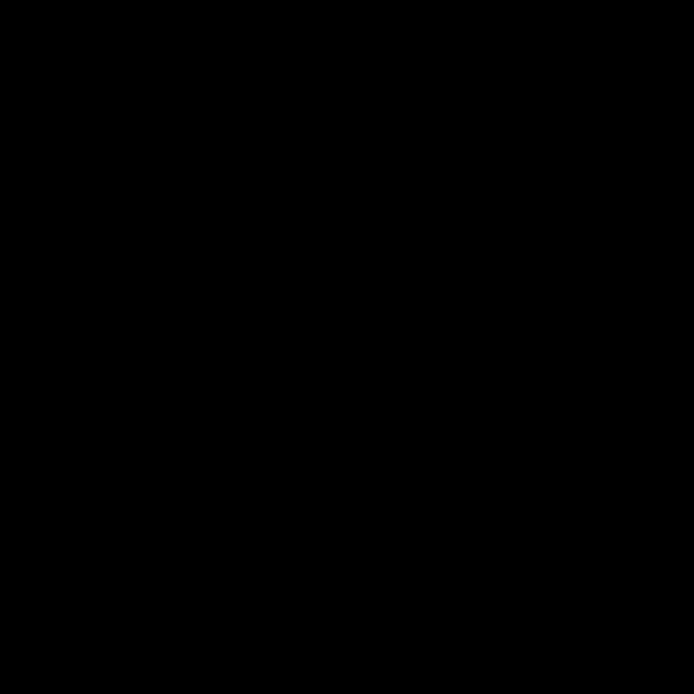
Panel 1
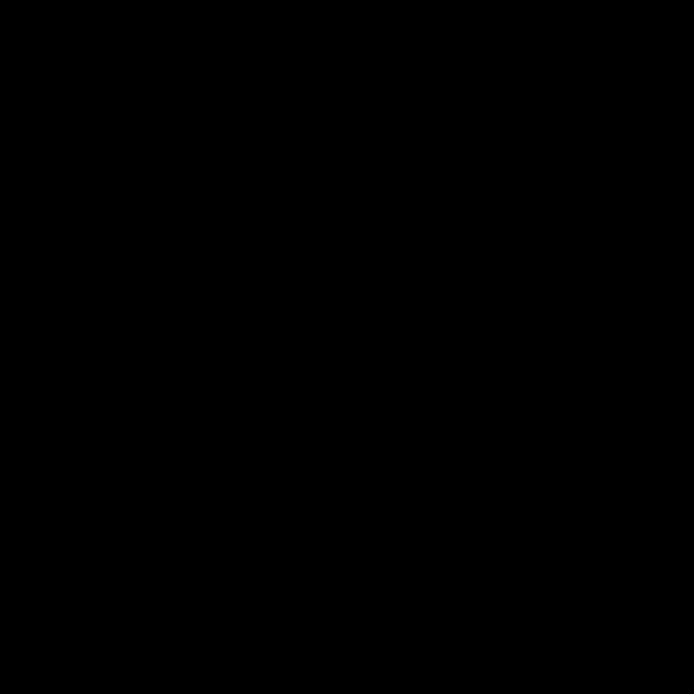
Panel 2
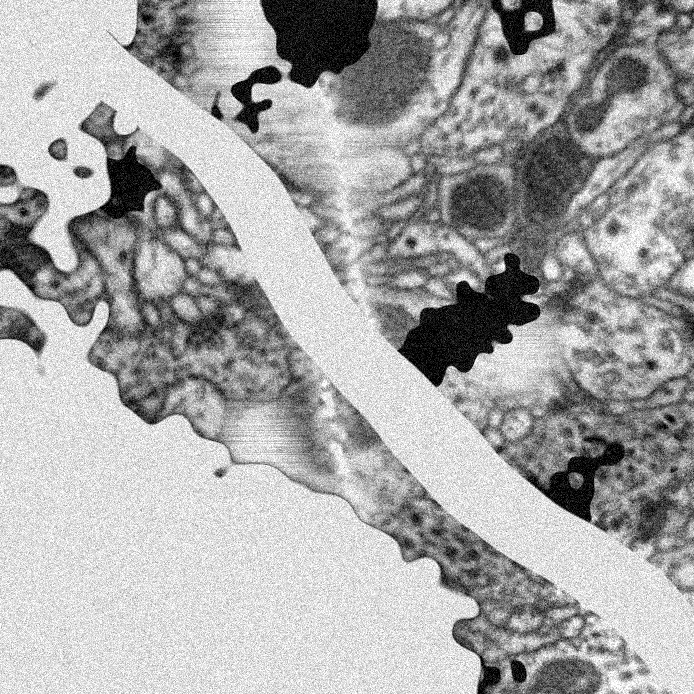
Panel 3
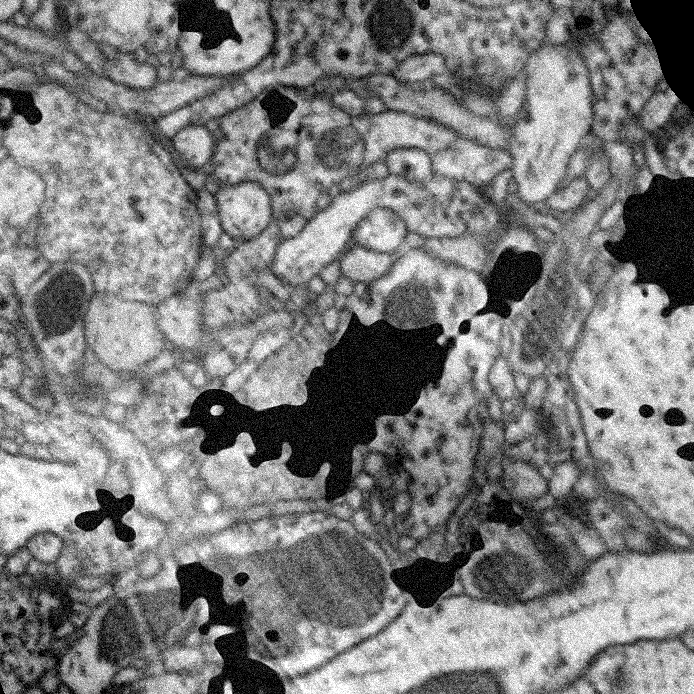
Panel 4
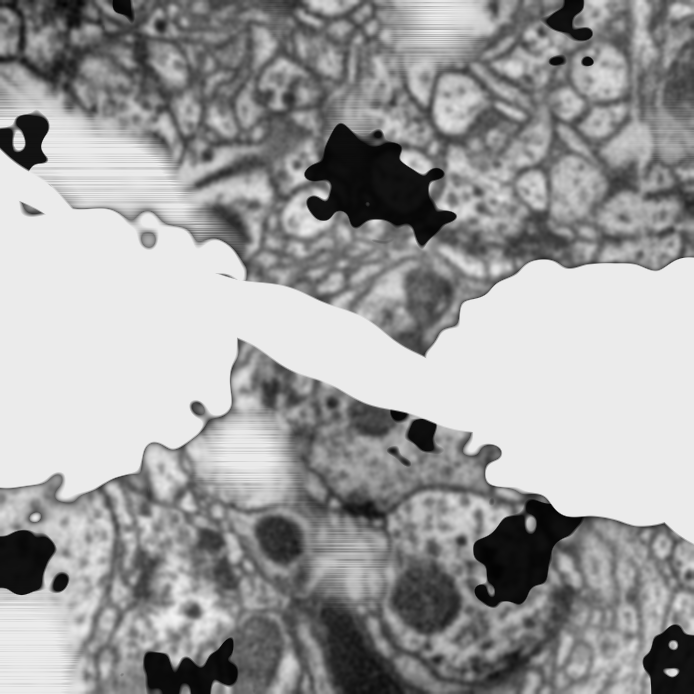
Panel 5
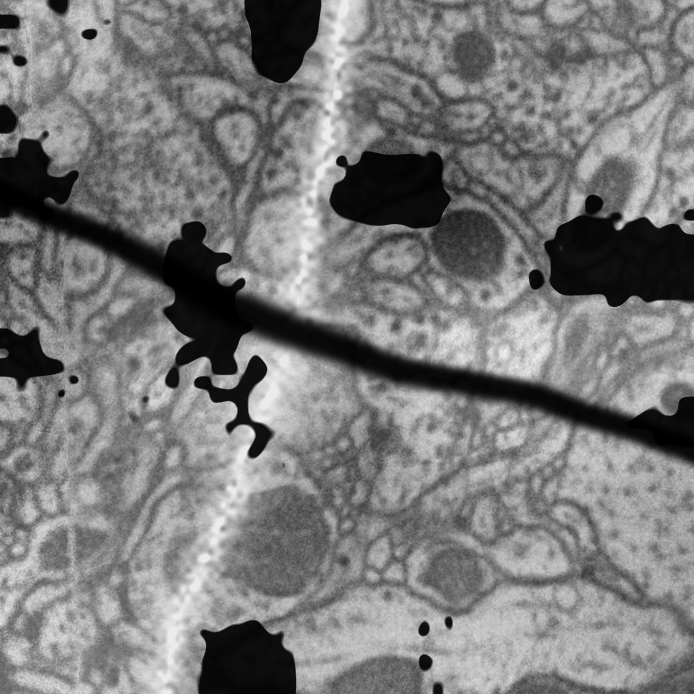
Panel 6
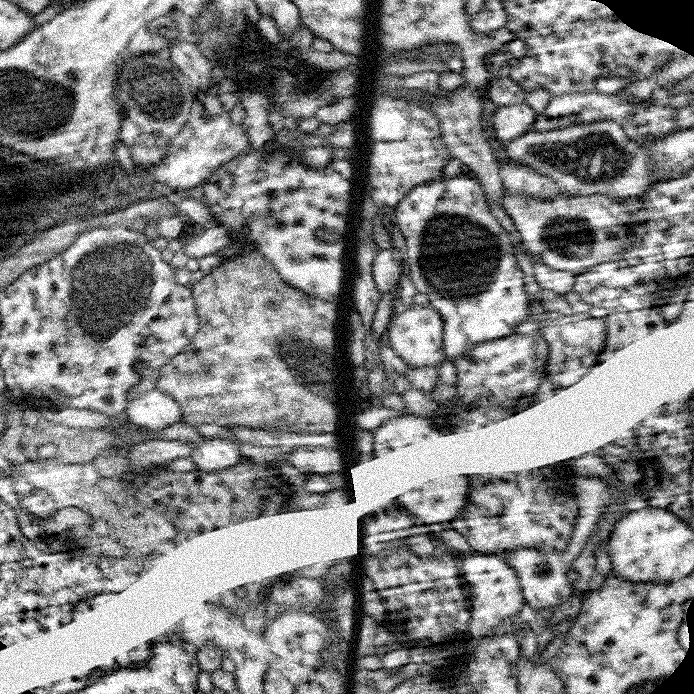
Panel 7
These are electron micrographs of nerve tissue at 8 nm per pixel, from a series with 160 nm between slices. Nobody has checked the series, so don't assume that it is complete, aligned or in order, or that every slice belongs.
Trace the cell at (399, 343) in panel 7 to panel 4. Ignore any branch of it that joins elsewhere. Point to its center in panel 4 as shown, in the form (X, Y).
(385, 230)

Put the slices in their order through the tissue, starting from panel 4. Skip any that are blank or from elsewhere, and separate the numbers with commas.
4, 6, 7, 5, 3

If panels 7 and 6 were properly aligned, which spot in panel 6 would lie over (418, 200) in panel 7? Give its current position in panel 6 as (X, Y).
(500, 307)

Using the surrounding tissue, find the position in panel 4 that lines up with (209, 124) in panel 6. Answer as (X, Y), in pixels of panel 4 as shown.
(152, 149)

